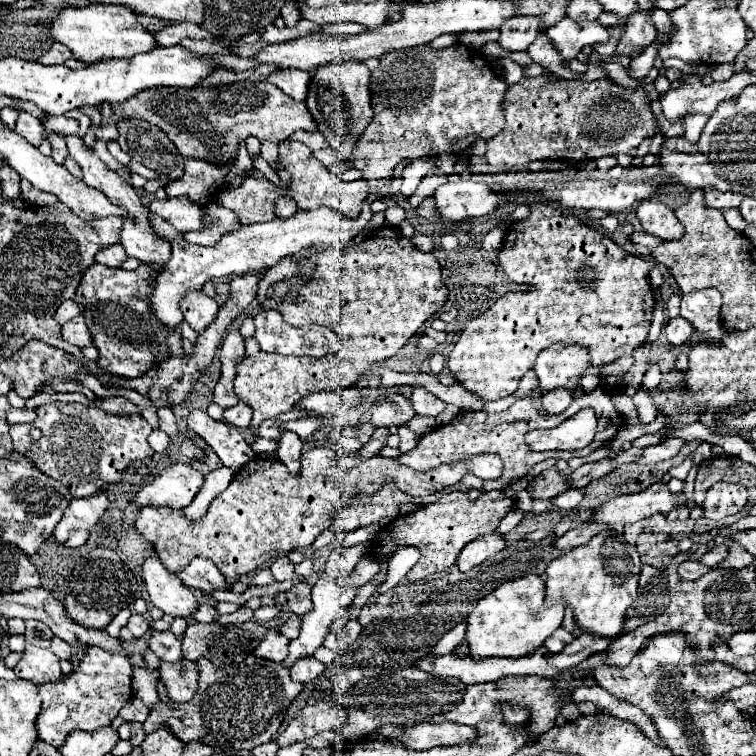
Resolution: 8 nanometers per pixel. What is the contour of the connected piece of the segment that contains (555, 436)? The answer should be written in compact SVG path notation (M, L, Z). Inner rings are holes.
M582 409L558 427L552 429L532 429L526 433L524 441L530 451L576 451L586 447L596 433L596 415L592 409Z

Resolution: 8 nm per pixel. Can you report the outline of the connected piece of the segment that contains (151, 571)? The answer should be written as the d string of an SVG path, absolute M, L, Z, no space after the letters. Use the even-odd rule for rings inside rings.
M152 549L144 557L144 569L142 577L146 581L150 601L154 607L162 609L168 615L174 617L186 617L192 621L192 613L198 607L198 601L188 585L182 583L182 579L164 567L160 561L156 549Z

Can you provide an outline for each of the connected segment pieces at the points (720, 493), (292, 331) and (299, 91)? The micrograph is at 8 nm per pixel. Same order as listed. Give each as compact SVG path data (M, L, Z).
M718 481L706 491L704 499L704 517L712 521L720 521L728 515L738 513L748 501L748 489L740 483Z
M260 311L254 317L256 327L256 339L260 343L262 351L268 353L280 353L280 355L312 355L312 357L324 357L330 353L336 353L342 345L334 331L322 325L304 325L304 327L292 327L284 321L284 317L278 311Z
M280 69L280 71L270 73L266 81L280 87L292 99L304 101L306 99L306 87L308 87L308 81L310 81L310 73L308 71L298 71L298 69L290 69L290 71Z

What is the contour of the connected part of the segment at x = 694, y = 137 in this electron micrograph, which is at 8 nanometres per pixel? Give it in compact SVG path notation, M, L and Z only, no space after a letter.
M690 114L685 116L685 133L682 137L689 141L697 142L708 119L708 116L702 114Z

